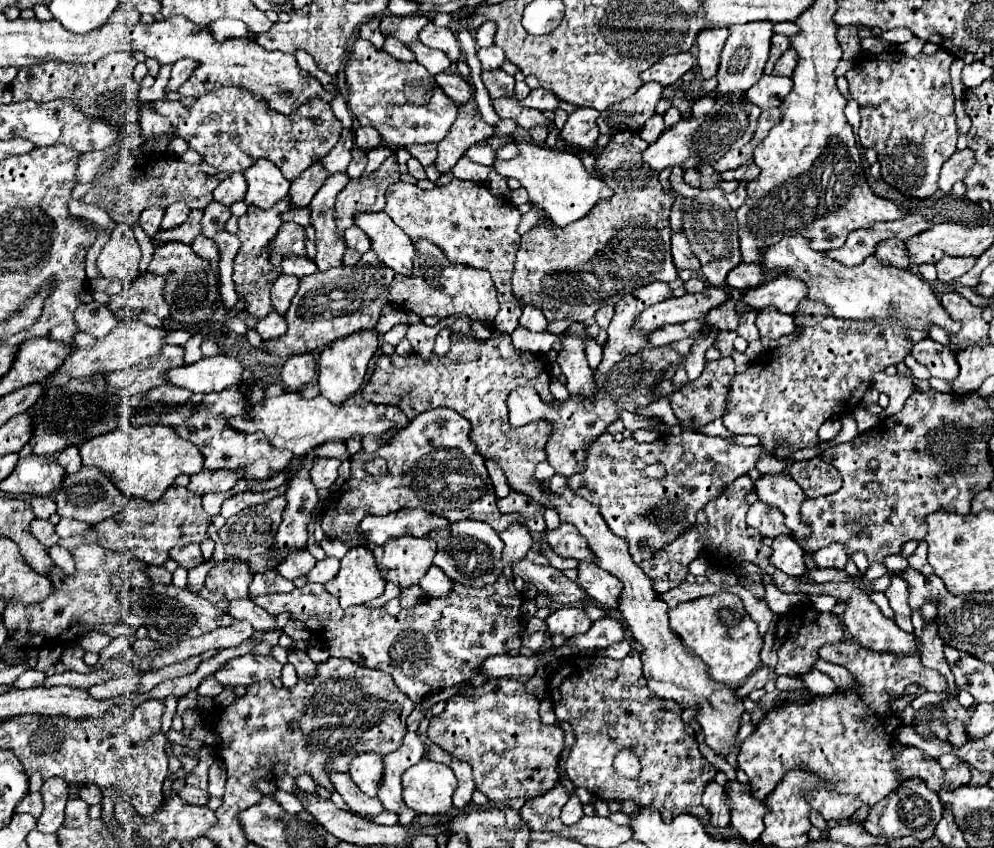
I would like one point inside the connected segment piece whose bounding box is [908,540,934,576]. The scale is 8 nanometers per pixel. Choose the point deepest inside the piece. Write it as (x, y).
(919, 562)

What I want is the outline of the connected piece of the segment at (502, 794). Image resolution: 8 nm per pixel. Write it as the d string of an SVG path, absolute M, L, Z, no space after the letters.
M497 678L488 680L483 686L475 687L474 692L464 696L452 696L446 702L446 708L442 714L432 716L428 726L428 738L452 754L454 758L460 758L468 762L474 770L474 782L480 792L488 796L492 802L512 800L512 798L524 798L532 800L558 782L558 760L560 752L564 748L564 730L560 726L546 726L540 722L538 716L538 698L526 694L524 682L513 678Z

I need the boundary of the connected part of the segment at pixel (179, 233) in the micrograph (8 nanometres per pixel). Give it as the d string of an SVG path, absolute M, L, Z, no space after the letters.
M192 210L190 216L188 216L188 222L184 222L182 226L178 226L174 230L160 230L154 240L158 240L158 244L160 242L168 242L168 240L180 240L180 242L192 244L192 240L200 234L202 216L204 216L202 210Z

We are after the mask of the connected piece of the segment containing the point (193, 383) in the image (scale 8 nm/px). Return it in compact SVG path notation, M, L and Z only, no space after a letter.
M212 356L202 358L196 364L172 368L166 372L168 382L188 388L192 392L222 392L224 388L230 388L242 380L246 364L240 358L234 356Z

